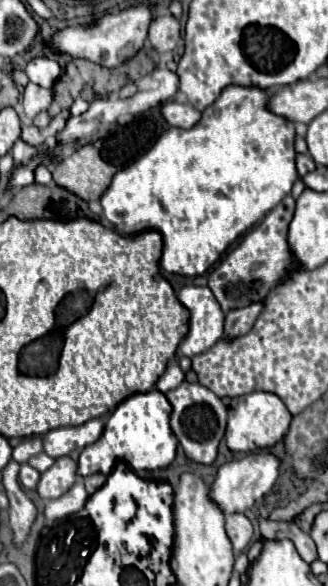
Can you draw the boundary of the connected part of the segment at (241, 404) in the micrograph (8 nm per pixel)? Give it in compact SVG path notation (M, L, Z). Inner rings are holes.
M255 390L251 394L243 394L231 400L229 404L229 420L227 420L227 432L225 432L225 442L229 450L233 452L255 452L273 446L279 442L285 432L289 430L291 414L281 402L279 396L263 390Z

